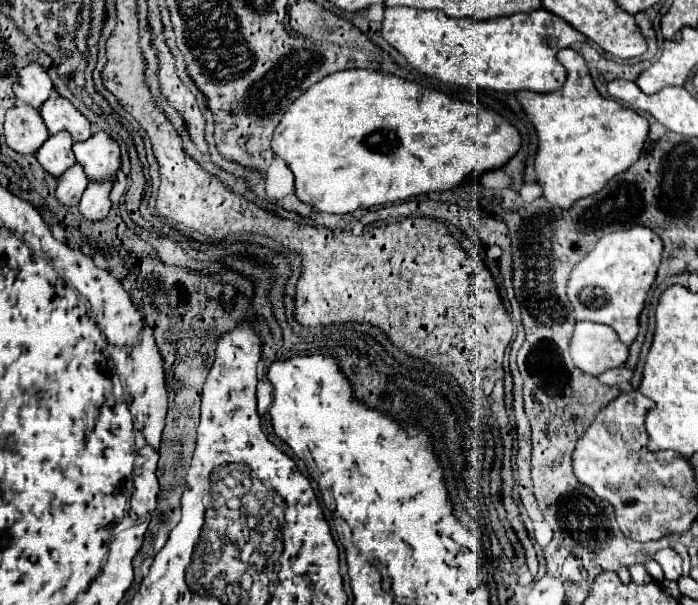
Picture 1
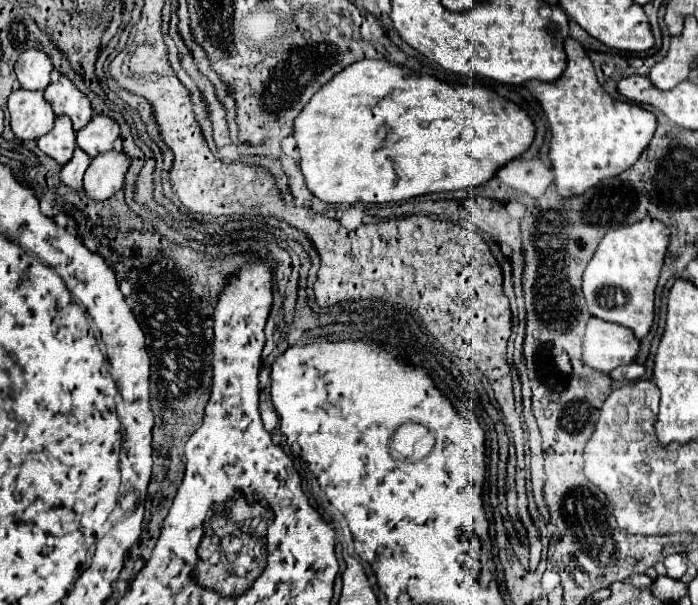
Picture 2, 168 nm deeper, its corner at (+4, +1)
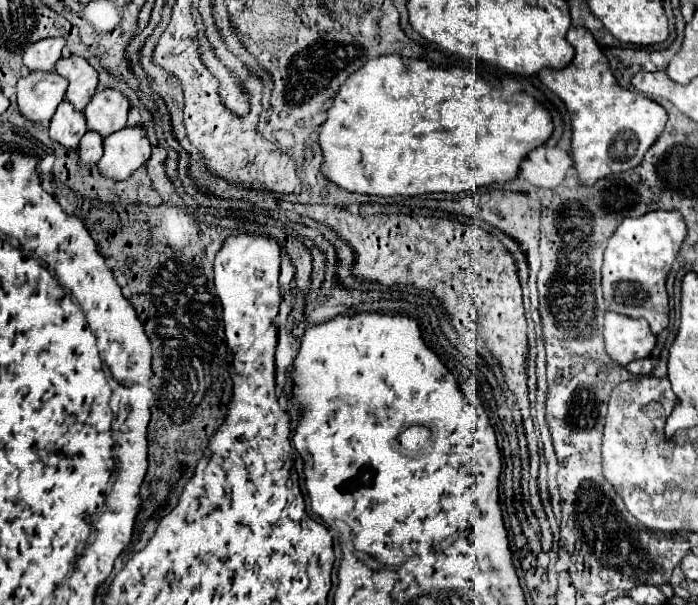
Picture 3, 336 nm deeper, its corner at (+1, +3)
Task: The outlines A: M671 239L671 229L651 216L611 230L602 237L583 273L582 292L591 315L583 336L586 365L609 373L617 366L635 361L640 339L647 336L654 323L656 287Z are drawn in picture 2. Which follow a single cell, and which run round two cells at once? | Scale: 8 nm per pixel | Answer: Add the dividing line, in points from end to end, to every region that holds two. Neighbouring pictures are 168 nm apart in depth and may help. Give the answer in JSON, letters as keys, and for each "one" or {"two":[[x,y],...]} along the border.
{"A":{"two":[[591,317],[594,316],[625,325],[639,339]]}}

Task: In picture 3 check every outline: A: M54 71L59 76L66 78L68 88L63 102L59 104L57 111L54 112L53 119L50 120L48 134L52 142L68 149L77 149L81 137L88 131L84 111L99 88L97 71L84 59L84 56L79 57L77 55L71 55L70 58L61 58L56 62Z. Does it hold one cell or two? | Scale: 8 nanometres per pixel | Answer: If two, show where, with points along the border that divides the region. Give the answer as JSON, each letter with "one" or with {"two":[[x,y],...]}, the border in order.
{"A":{"two":[[64,100],[75,110],[83,112]]}}

